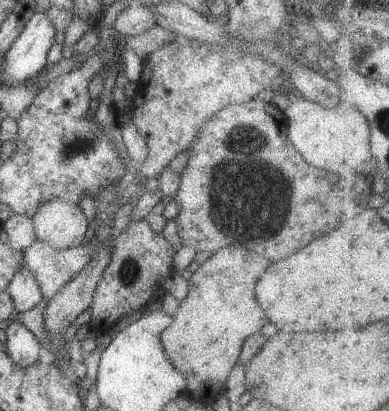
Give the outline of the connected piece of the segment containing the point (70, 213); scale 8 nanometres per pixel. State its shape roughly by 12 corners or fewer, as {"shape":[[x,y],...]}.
{"shape":[[41,203],[36,239],[53,249],[79,245],[88,225],[77,203]]}

